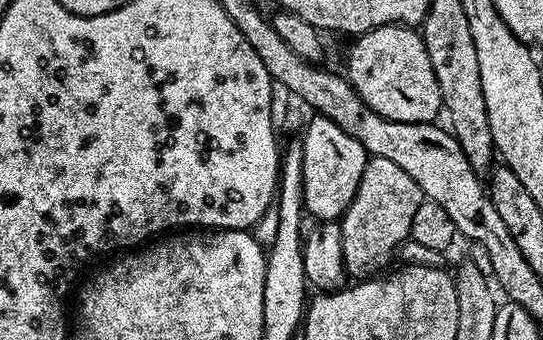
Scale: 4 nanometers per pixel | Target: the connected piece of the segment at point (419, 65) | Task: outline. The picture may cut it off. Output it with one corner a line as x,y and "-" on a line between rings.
391,23
367,31
355,40
348,55
346,78
358,97
382,117
403,123
430,123
441,114
438,81
419,30

